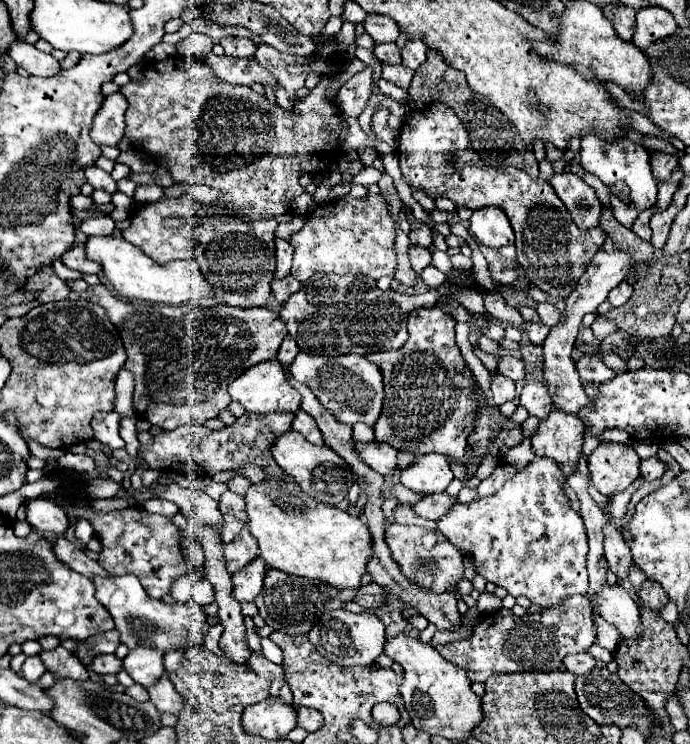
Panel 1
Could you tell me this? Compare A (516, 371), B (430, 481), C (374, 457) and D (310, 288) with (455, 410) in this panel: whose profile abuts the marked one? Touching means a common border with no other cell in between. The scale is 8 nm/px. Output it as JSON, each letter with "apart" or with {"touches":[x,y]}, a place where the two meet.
{"A":"apart","B":{"touches":[434,452]},"C":{"touches":[388,443]},"D":{"touches":[407,331]}}

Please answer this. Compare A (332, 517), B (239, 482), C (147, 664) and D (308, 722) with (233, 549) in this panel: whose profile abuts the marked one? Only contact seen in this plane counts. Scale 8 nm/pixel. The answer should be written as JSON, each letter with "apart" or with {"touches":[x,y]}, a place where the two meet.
{"A":{"touches":[254,538]},"B":"apart","C":"apart","D":"apart"}

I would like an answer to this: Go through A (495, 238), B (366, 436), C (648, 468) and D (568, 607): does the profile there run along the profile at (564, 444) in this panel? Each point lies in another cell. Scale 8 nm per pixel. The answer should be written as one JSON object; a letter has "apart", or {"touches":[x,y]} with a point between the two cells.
{"A":"apart","B":"apart","C":"apart","D":"apart"}

